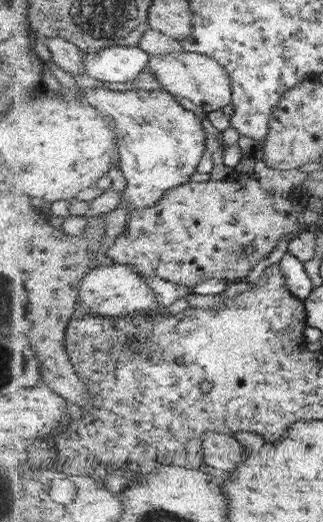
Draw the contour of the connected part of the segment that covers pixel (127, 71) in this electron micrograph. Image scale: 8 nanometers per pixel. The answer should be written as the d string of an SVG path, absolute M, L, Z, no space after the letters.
M141 46L110 47L98 53L84 53L84 71L88 77L103 83L127 83L134 81L142 72L148 71L150 59L152 55Z

